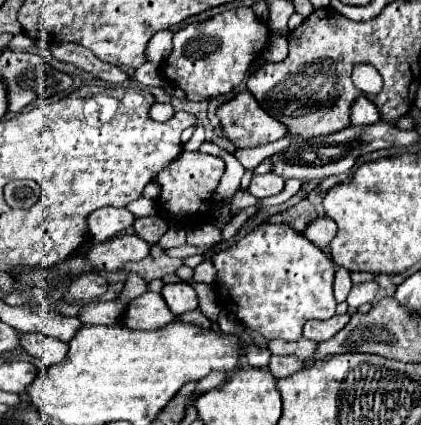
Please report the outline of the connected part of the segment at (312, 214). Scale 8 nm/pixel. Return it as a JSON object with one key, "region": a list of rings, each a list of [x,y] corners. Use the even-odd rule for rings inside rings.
{"region":[[[303,199],[301,203],[297,203],[295,207],[289,207],[287,211],[279,213],[279,215],[273,215],[271,221],[277,221],[277,223],[289,223],[291,227],[295,227],[297,231],[305,231],[305,227],[317,219],[317,211],[315,207],[309,203],[309,199]]]}

